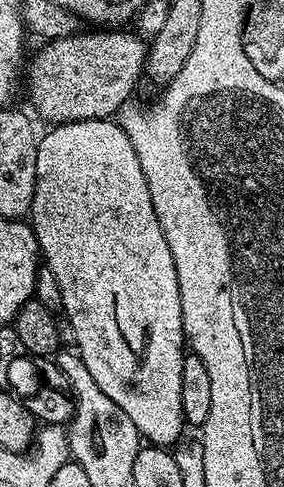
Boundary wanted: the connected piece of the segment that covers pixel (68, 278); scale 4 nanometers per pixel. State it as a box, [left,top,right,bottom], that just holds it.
[29,119,185,447]

